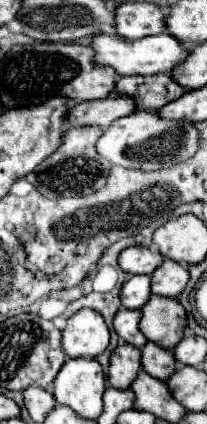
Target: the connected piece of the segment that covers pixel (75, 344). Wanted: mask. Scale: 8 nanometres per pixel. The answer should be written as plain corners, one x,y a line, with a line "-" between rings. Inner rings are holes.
81,308
67,320
61,344
69,358
95,358
109,346
109,340
103,316
91,308

